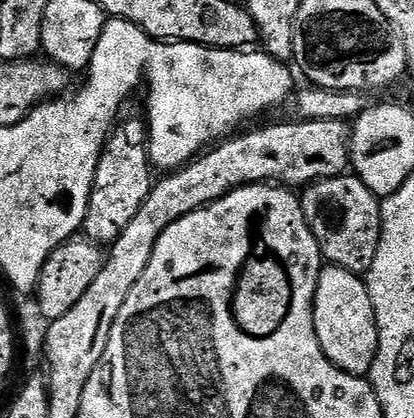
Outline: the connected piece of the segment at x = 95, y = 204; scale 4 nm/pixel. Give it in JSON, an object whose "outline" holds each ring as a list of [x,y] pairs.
{"outline":[[[125,120],[116,123],[107,137],[107,143],[103,145],[103,153],[93,174],[93,190],[89,194],[87,213],[81,229],[82,235],[100,246],[109,246],[121,238],[121,230],[133,222],[137,210],[141,210],[141,202],[149,198],[153,183],[148,121]]]}

